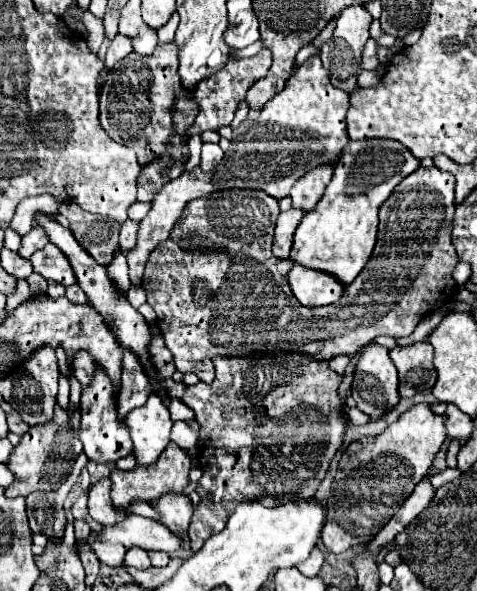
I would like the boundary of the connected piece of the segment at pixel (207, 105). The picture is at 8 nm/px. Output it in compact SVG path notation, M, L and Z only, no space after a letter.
M260 50L256 56L252 58L242 58L242 60L234 60L230 58L228 64L224 66L224 70L216 72L214 76L202 80L198 86L196 86L196 100L200 104L200 114L194 122L194 126L190 128L190 136L194 134L202 134L206 130L220 130L222 126L230 126L236 110L238 110L238 104L246 98L246 92L248 88L260 80L262 76L266 76L266 72L270 70L270 64L272 64L272 54L268 50Z

